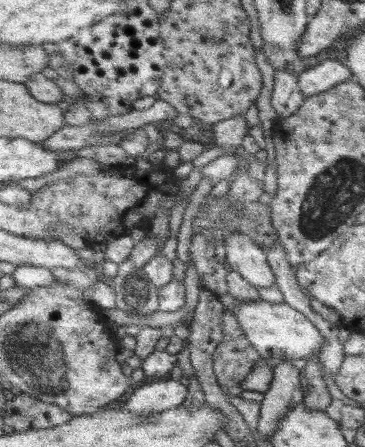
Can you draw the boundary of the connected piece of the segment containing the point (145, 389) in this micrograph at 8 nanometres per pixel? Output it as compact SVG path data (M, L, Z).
M163 380L135 389L120 406L137 415L157 414L179 407L187 393L187 387L179 380Z

